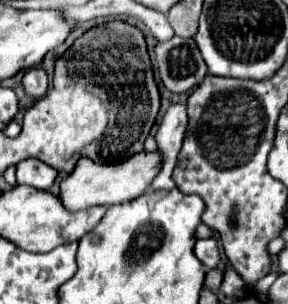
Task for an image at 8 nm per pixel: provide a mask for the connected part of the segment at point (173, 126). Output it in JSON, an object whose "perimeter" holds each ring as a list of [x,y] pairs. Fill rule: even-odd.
{"perimeter":[[[171,104],[165,112],[163,120],[157,128],[157,146],[163,152],[163,170],[153,180],[153,188],[175,188],[175,182],[171,178],[171,172],[177,164],[177,156],[185,138],[187,128],[187,106],[185,104]]]}

